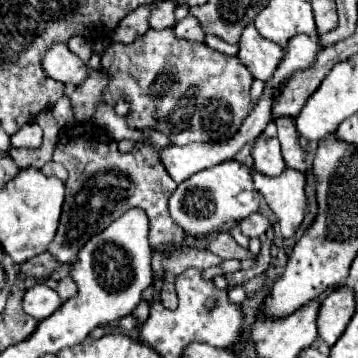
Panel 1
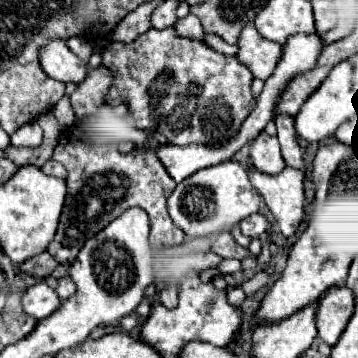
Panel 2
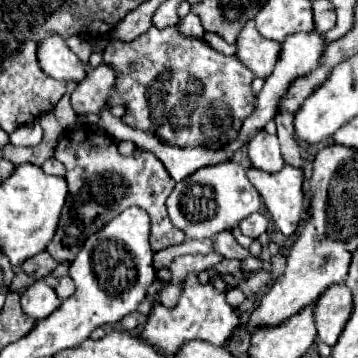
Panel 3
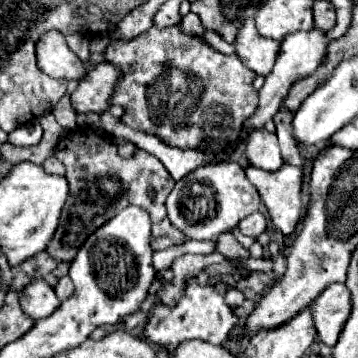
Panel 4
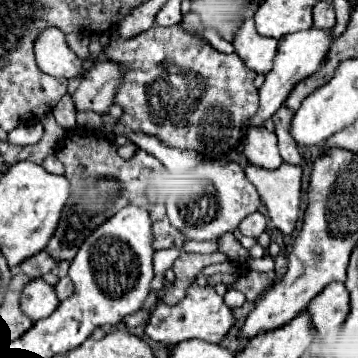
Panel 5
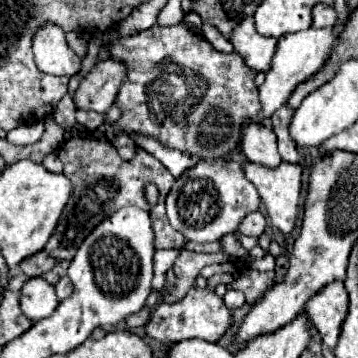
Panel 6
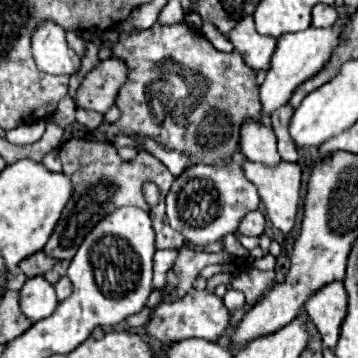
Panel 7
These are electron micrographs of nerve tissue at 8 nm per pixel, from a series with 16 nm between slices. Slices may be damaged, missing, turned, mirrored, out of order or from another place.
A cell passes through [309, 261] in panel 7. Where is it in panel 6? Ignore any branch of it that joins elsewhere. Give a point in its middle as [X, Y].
[350, 194]

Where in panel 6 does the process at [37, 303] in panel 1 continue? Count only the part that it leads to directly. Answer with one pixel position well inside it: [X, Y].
[39, 300]

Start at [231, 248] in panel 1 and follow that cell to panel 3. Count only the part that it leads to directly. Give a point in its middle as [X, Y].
[225, 245]

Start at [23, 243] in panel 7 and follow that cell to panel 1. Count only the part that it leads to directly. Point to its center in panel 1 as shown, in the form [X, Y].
[24, 218]

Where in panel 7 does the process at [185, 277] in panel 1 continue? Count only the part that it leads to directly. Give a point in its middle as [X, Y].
[200, 314]

